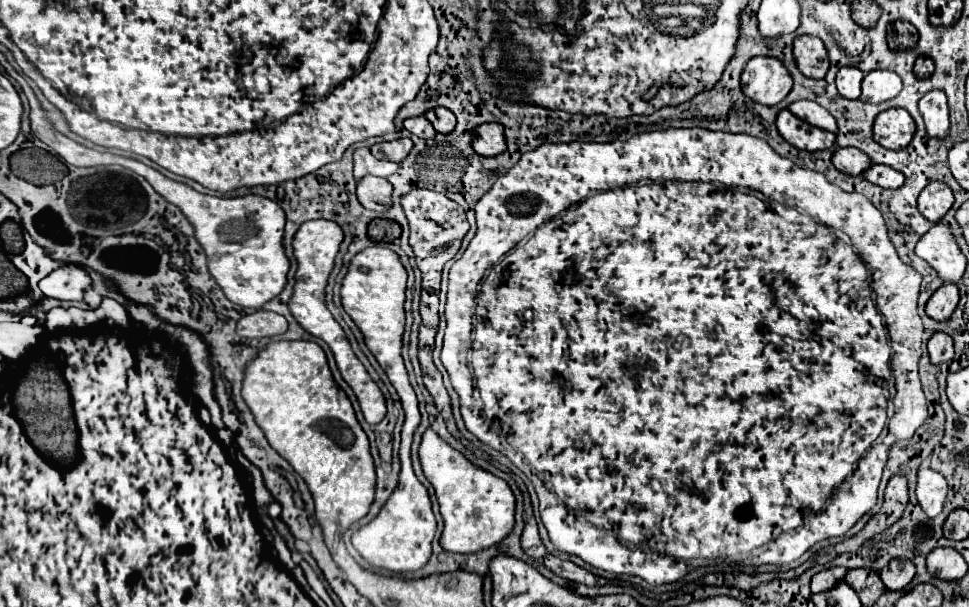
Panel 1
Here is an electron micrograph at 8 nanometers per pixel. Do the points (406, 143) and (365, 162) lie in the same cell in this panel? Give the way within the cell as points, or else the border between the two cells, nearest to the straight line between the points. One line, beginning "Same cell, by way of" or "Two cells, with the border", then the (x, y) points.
Two cells, with the border (370, 148), (371, 153), (376, 158), (379, 158), (380, 160), (386, 159), (390, 160), (390, 162), (400, 163)

